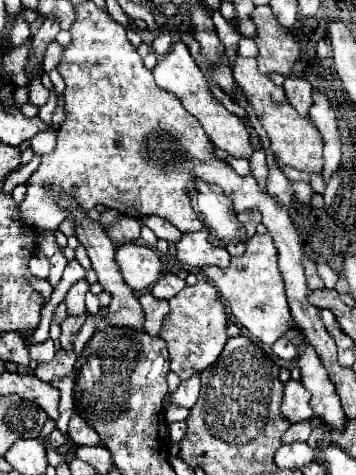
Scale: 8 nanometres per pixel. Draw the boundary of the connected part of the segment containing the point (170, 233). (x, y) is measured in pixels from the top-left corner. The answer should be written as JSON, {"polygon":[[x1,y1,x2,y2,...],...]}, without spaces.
{"polygon":[[147,217,147,219,141,219,141,223,143,225,147,225,159,239,165,239,165,241,171,241,171,243,175,243,183,233,181,231,177,231,171,223,167,223,163,217]]}

